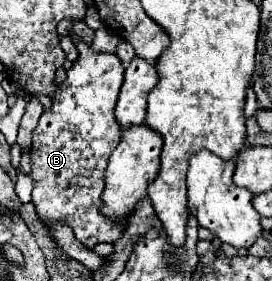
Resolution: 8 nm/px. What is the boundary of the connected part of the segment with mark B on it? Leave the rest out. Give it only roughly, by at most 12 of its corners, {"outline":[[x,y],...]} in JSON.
{"outline":[[114,53],[78,59],[32,141],[32,201],[84,247],[124,225],[100,213],[120,143]]}

